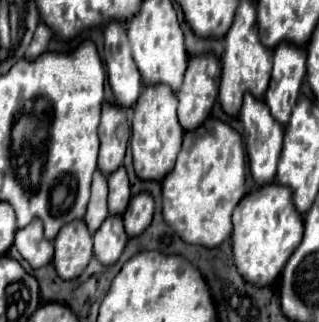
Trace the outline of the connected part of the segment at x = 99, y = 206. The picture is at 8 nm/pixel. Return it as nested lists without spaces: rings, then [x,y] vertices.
[[[97,170],[93,176],[91,198],[89,198],[89,206],[87,206],[87,214],[85,214],[85,224],[87,224],[89,232],[95,234],[107,216],[109,216],[109,212],[107,212],[107,178]]]

